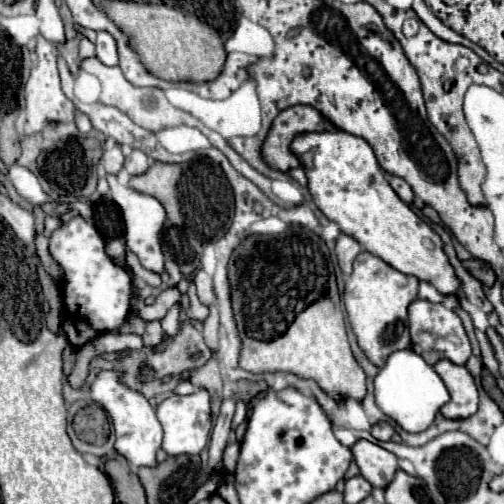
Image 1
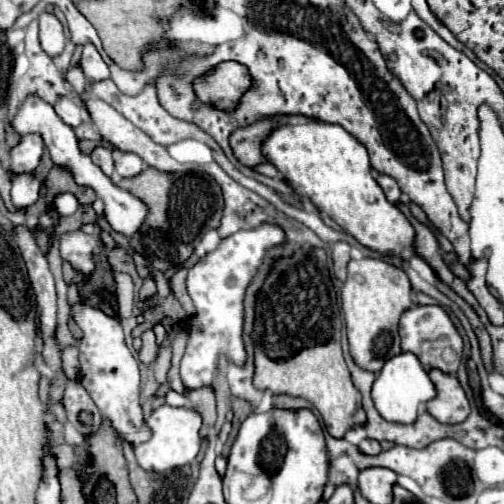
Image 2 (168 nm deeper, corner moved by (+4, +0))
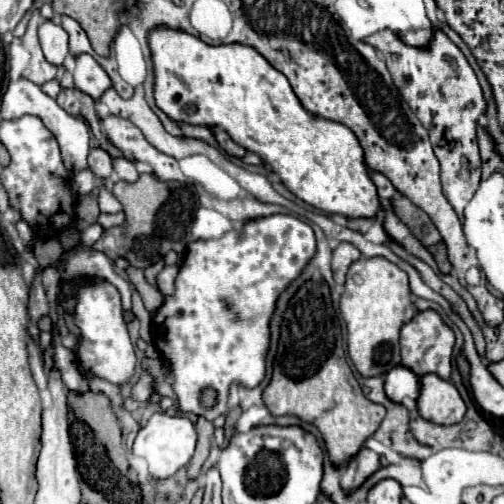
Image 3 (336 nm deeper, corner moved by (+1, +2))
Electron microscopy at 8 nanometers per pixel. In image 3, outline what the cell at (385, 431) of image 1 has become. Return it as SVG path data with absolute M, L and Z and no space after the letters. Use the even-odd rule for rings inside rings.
M361 448L361 452L339 472L341 474L341 488L351 494L353 490L361 488L363 482L379 470L379 456L367 448Z

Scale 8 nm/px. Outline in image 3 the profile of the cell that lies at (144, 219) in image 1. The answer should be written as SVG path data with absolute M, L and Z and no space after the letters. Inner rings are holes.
M19 78L15 82L9 82L7 86L7 92L3 94L3 108L1 108L1 118L3 120L13 120L13 118L21 118L25 114L31 114L31 116L39 116L45 126L51 130L51 134L57 138L59 146L61 146L61 156L63 156L63 162L65 166L73 168L75 172L77 170L83 170L87 168L87 152L89 152L89 128L83 120L67 114L51 96L47 96L37 84L25 80L25 78Z

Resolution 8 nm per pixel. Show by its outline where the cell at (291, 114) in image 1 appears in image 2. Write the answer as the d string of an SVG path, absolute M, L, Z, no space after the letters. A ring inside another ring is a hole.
M272 118L258 120L258 122L254 122L252 126L246 126L246 128L236 128L230 136L230 146L236 154L236 158L244 166L250 166L250 168L268 162L264 152L262 152L262 144L274 128L278 128L278 122L272 120Z

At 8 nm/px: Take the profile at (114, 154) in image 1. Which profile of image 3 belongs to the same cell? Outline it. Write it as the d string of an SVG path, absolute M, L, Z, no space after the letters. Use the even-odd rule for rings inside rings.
M95 148L89 152L89 158L87 158L87 164L91 168L91 172L97 176L97 178L109 178L111 172L113 172L113 166L111 166L111 156L101 150L101 148Z

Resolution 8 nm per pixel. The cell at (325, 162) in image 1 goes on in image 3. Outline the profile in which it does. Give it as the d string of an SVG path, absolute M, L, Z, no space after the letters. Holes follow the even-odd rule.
M157 26L149 32L149 48L155 72L155 104L173 122L209 128L221 126L233 138L233 142L237 142L245 150L255 152L263 160L263 164L269 166L269 170L279 174L281 182L285 182L285 186L297 198L327 214L343 214L349 218L371 218L377 214L377 188L369 178L363 148L359 146L355 134L339 122L321 120L315 114L307 112L295 96L285 74L273 68L267 58L261 56L253 46L239 42L211 46L185 30Z

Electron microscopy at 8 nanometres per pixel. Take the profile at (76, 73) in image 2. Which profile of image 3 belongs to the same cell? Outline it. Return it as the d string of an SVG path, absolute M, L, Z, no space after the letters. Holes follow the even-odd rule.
M65 88L57 96L57 104L73 116L83 116L89 122L93 136L97 140L101 138L101 122L95 116L95 102L87 94L81 94L77 88Z

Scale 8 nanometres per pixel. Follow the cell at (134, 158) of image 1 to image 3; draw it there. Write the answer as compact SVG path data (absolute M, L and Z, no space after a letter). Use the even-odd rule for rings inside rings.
M115 158L115 160L113 160L113 170L115 170L115 172L119 174L119 178L125 180L125 182L135 182L135 180L139 178L139 172L137 172L135 164L133 164L131 160L127 160L127 158Z

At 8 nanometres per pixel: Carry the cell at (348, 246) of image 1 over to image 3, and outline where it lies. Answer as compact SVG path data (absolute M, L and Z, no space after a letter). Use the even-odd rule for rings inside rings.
M341 242L335 250L333 250L333 278L337 284L343 284L345 282L345 274L349 270L349 266L359 260L361 254L359 250L349 244L349 242Z

